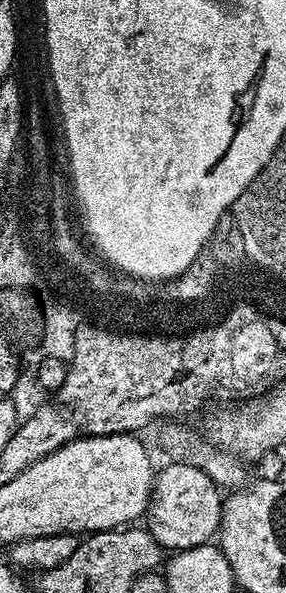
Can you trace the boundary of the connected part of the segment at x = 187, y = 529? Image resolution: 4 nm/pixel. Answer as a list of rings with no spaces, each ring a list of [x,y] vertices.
[[[176,462],[166,465],[153,478],[153,493],[149,495],[147,509],[147,530],[165,550],[171,548],[181,552],[210,543],[218,535],[221,526],[222,489],[195,466]]]

